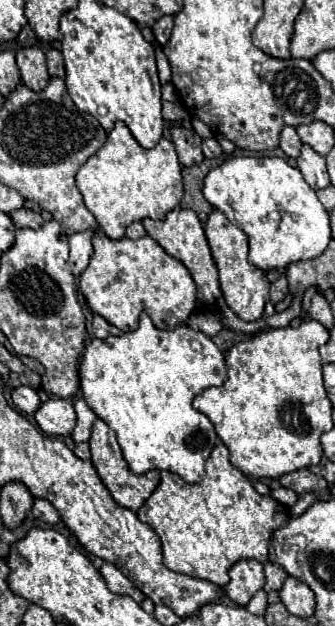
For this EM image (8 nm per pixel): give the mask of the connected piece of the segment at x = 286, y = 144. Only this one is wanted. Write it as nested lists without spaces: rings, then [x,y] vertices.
[[[285,125],[285,127],[281,129],[281,149],[285,151],[285,155],[297,159],[297,157],[299,157],[299,151],[301,151],[301,145],[303,145],[303,143],[301,143],[295,127]]]

